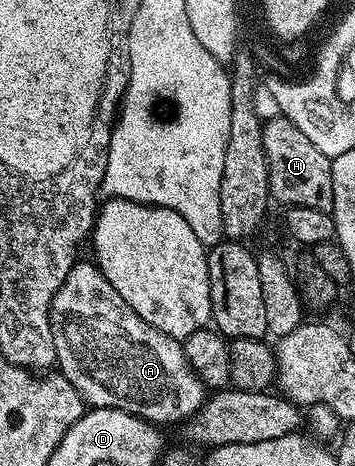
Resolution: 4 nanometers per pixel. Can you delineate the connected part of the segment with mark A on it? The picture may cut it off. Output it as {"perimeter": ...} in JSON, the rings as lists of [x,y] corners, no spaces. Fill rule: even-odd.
{"perimeter":[[[75,262],[68,273],[64,285],[56,293],[50,303],[50,324],[56,349],[56,367],[61,375],[72,381],[75,389],[81,393],[83,400],[91,408],[115,407],[133,415],[139,415],[148,423],[178,423],[194,415],[208,398],[208,388],[196,377],[196,373],[188,365],[186,354],[179,340],[168,337],[168,333],[160,333],[144,317],[140,317],[112,289],[112,285],[93,262]]]}

